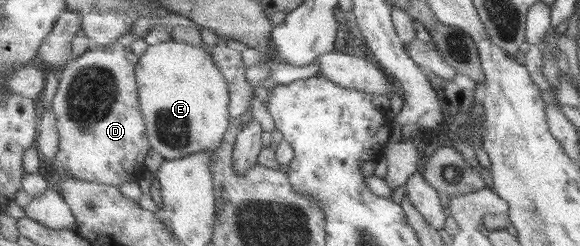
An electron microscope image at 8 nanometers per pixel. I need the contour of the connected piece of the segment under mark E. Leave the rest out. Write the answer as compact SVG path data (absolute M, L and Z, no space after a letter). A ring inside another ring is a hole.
M175 40L148 44L146 52L140 56L140 63L136 65L136 78L141 111L148 125L148 138L157 154L167 160L176 160L192 153L219 149L231 124L230 91L228 81L213 63L207 49Z

